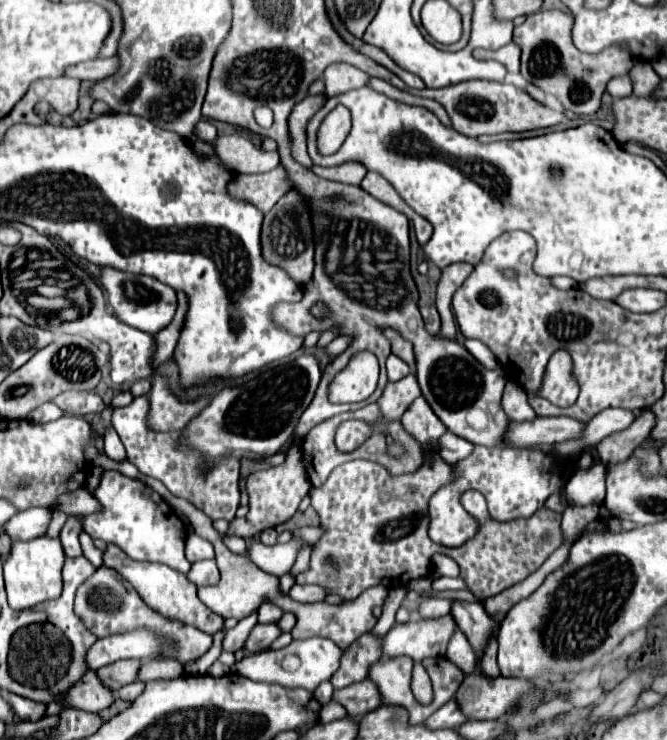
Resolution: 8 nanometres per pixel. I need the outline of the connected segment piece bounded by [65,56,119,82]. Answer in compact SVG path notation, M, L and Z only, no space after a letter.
M107 58L107 60L87 60L85 64L73 64L69 72L65 72L67 78L77 78L77 80L101 80L113 72L117 72L117 58Z

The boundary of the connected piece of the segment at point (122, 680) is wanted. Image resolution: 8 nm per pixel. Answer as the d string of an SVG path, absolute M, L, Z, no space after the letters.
M119 660L115 664L99 668L97 678L109 690L119 692L119 688L123 688L125 684L131 684L137 678L139 668L141 668L141 660Z

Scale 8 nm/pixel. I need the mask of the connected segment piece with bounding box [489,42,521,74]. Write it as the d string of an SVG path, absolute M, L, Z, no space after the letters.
M511 42L511 44L495 50L495 52L489 52L489 58L501 62L509 74L517 74L519 72L519 52L521 50Z

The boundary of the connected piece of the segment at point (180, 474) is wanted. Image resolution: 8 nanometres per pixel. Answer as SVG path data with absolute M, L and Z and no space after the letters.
M147 396L133 398L133 402L125 408L115 408L113 410L113 428L117 430L125 450L127 458L131 464L139 468L141 474L157 478L165 484L165 488L173 496L181 496L189 500L193 506L203 510L211 520L227 518L225 512L237 506L239 502L239 460L237 458L225 458L219 462L219 466L207 474L197 472L197 454L185 454L175 450L175 442L179 438L179 432L155 432L147 426L147 410L149 410L149 400Z

